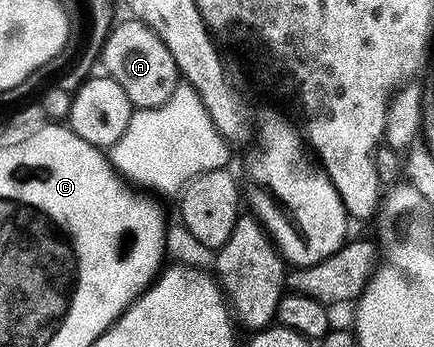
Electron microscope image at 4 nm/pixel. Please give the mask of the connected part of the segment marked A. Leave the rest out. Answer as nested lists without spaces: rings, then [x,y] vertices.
[[[130,19],[122,24],[115,24],[100,55],[100,63],[109,79],[118,81],[122,89],[126,89],[126,97],[130,97],[133,108],[158,107],[174,93],[174,89],[181,82],[180,70],[174,65],[174,57],[170,57],[170,49],[140,19]]]

